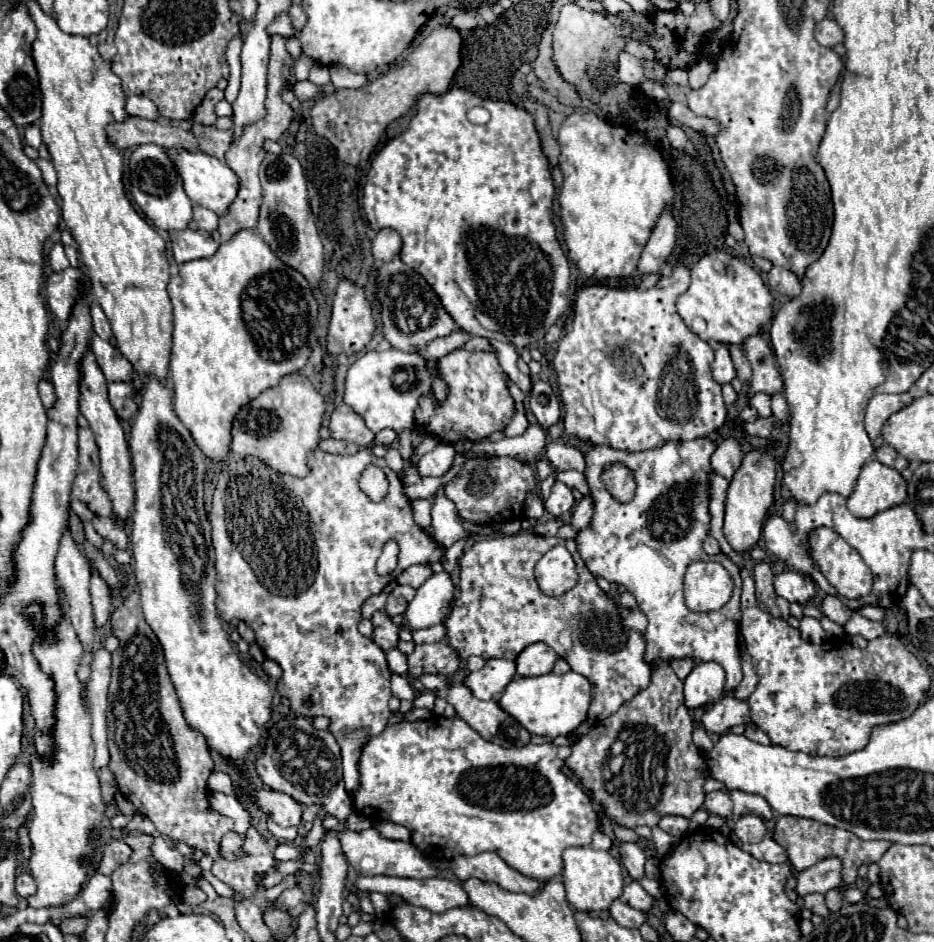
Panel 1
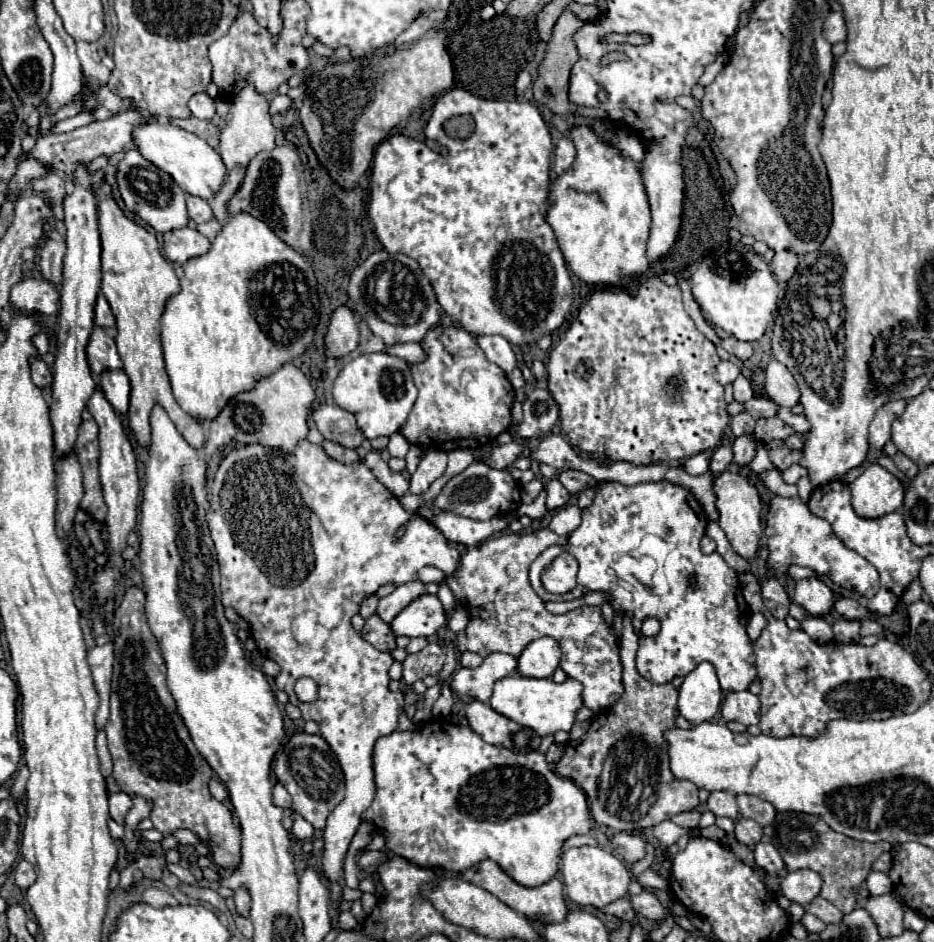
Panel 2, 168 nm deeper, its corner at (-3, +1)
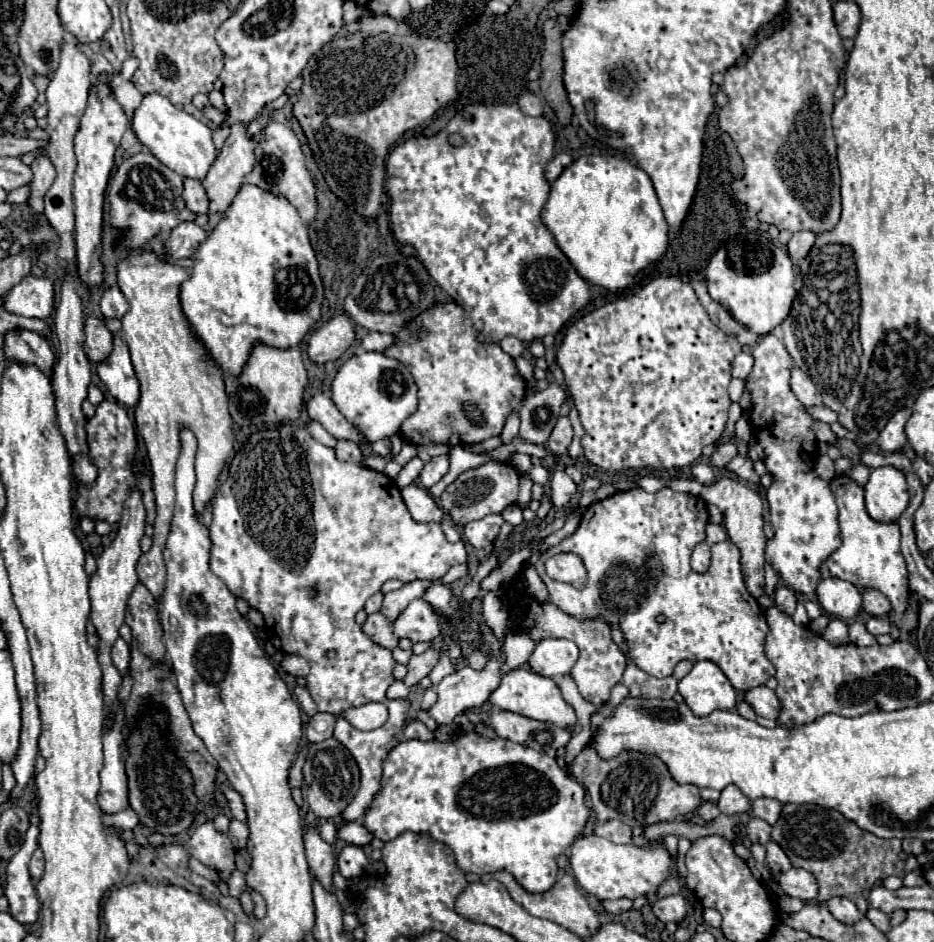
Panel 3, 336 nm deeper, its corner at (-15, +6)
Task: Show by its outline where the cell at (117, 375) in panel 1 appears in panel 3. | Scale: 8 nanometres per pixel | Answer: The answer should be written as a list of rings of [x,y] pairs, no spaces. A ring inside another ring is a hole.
[[[89,316],[85,320],[85,350],[87,350],[87,358],[95,364],[105,362],[113,352],[113,332],[107,328],[103,316]]]

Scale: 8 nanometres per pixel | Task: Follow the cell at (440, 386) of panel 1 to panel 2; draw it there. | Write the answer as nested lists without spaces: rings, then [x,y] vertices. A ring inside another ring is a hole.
[[[397,343],[397,345],[387,345],[383,351],[387,351],[389,355],[395,355],[407,363],[419,363],[421,359],[425,359],[425,351],[421,349],[419,343]]]

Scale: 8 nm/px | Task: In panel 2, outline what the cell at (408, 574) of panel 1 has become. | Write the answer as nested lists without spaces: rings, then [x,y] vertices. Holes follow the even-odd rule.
[[[539,529],[535,533],[501,533],[499,537],[487,539],[485,543],[471,547],[459,563],[457,575],[441,575],[435,567],[423,567],[419,571],[419,581],[447,583],[455,589],[459,603],[469,605],[469,625],[457,635],[459,651],[475,651],[481,657],[501,651],[519,657],[527,643],[537,637],[549,635],[559,641],[563,651],[561,669],[567,677],[577,679],[583,685],[583,705],[601,713],[617,703],[623,693],[621,683],[621,663],[619,645],[611,627],[601,619],[599,607],[579,607],[565,615],[553,615],[545,609],[545,603],[531,589],[527,571],[537,555],[549,545],[565,545],[567,537],[555,535],[551,529]]]

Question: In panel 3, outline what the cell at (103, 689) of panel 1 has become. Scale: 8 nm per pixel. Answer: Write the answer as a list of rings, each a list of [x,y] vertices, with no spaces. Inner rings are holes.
[[[123,638],[115,640],[115,644],[111,648],[111,660],[121,676],[125,676],[129,672],[129,646]]]

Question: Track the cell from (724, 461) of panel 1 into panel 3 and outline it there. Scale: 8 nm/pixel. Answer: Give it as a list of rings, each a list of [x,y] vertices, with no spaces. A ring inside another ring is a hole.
[[[725,442],[725,444],[717,444],[715,446],[715,452],[711,454],[711,464],[713,466],[719,466],[719,468],[725,468],[737,454],[737,446],[735,442]]]

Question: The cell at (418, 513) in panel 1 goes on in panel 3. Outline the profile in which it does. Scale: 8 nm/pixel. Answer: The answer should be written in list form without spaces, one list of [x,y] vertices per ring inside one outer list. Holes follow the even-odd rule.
[[[447,454],[431,458],[431,460],[425,464],[425,468],[423,468],[421,476],[419,476],[419,478],[421,478],[421,484],[429,490],[431,486],[435,486],[435,484],[447,474],[447,470],[449,470],[449,458],[447,458]]]

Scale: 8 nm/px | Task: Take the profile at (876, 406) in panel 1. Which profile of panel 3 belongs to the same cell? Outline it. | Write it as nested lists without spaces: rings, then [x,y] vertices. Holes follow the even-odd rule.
[[[907,406],[897,410],[891,416],[891,420],[887,422],[887,426],[883,428],[883,432],[877,438],[877,444],[879,444],[881,450],[897,452],[897,450],[901,450],[907,444],[907,436],[903,432],[903,426],[909,420],[909,416],[911,416],[911,408],[907,408]]]

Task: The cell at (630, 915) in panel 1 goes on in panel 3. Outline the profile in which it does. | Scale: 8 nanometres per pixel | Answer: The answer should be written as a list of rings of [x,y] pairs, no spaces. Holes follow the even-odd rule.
[[[619,898],[619,900],[603,900],[603,908],[611,914],[621,914],[627,910],[633,910],[633,900]]]

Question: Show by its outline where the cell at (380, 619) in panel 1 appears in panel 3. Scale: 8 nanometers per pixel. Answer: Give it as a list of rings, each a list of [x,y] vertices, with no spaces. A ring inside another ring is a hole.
[[[381,612],[369,614],[367,622],[363,624],[363,632],[365,632],[373,642],[377,642],[377,644],[381,644],[381,646],[385,646],[385,648],[389,648],[389,650],[397,648],[399,638],[393,634],[393,622],[387,620]]]

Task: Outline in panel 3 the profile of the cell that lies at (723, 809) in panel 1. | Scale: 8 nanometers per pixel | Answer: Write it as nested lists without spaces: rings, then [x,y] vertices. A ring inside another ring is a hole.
[[[733,784],[727,786],[721,792],[721,798],[719,798],[717,806],[719,806],[721,814],[729,814],[729,816],[733,816],[733,814],[745,814],[751,808],[749,798],[737,786],[733,786]]]

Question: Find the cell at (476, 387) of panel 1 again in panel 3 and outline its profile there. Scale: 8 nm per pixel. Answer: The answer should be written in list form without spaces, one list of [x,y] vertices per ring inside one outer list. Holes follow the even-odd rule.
[[[435,304],[427,314],[407,322],[395,338],[395,344],[387,348],[385,354],[399,358],[399,362],[411,370],[419,388],[419,408],[401,426],[401,436],[405,436],[409,444],[441,442],[447,446],[465,446],[483,442],[499,436],[507,416],[519,410],[527,386],[515,360],[505,354],[499,344],[481,342],[471,318],[459,304]],[[465,402],[481,410],[481,424],[467,420],[463,410]]]

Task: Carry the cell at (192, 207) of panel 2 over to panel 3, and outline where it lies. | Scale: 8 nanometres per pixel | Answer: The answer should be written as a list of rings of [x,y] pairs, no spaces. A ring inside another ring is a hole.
[[[185,178],[183,186],[185,186],[183,198],[187,208],[195,214],[209,214],[209,196],[205,186],[199,180],[191,180],[191,178]]]

